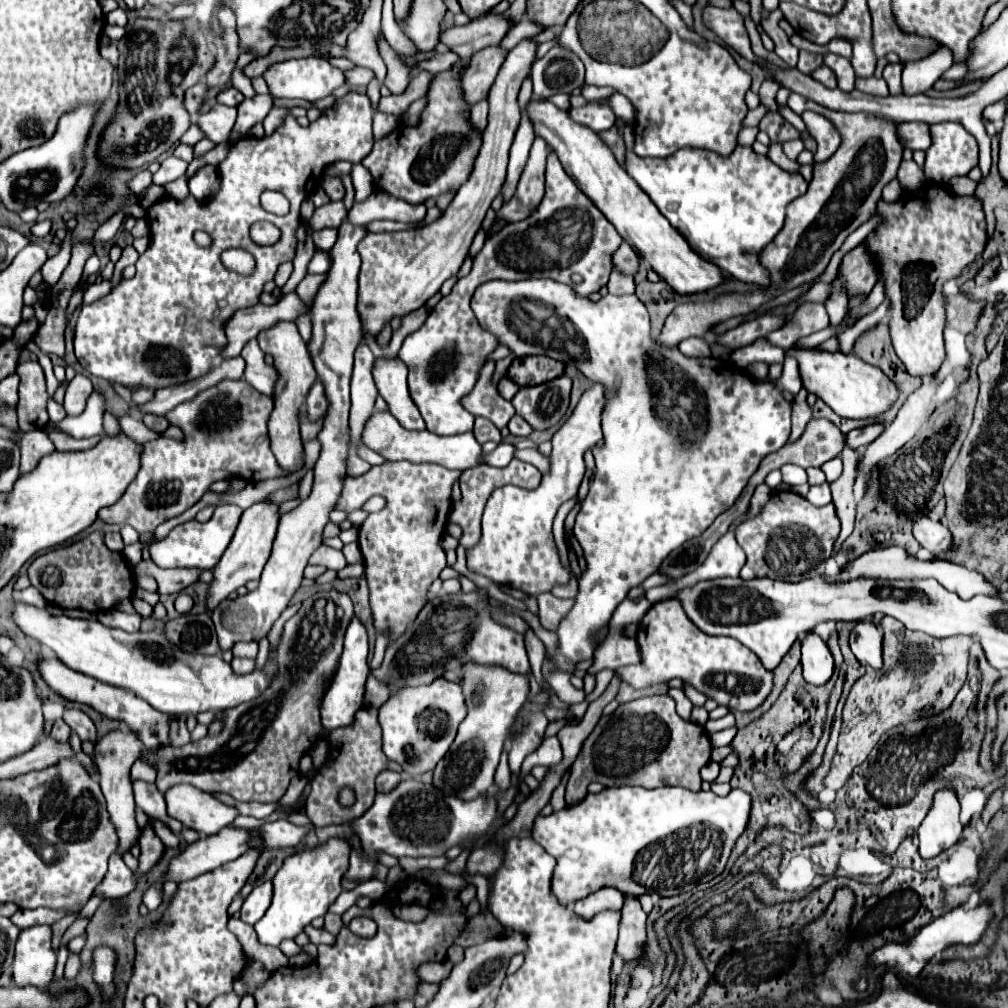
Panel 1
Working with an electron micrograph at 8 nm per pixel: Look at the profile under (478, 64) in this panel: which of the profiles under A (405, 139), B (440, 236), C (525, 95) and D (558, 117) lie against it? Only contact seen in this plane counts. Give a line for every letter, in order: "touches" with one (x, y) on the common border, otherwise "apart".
A: touches (462, 89)
B: touches (497, 75)
C: apart
D: apart

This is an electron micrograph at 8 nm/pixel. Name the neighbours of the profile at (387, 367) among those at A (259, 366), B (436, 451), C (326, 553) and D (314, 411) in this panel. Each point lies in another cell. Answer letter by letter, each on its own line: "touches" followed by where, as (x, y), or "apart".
A: apart
B: touches (401, 424)
C: apart
D: apart

